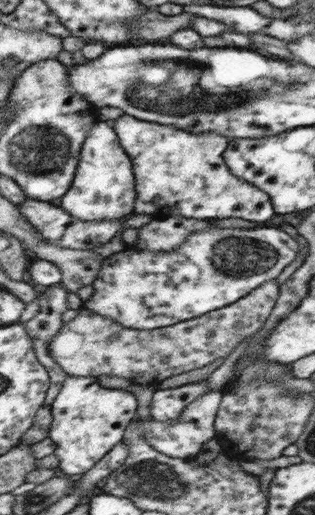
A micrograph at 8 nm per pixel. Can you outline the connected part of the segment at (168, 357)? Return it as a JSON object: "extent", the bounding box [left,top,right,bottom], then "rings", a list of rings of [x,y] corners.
{"extent":[48,280,279,385],"rings":[[[276,280],[268,281],[221,310],[156,330],[135,330],[81,307],[80,313],[72,321],[63,323],[52,336],[48,353],[67,375],[96,378],[100,375],[116,375],[133,383],[156,385],[168,377],[226,357],[240,341],[252,333],[258,333],[262,325],[267,323],[266,319],[271,317],[270,311],[273,311],[272,307],[279,298],[276,283]]]}

